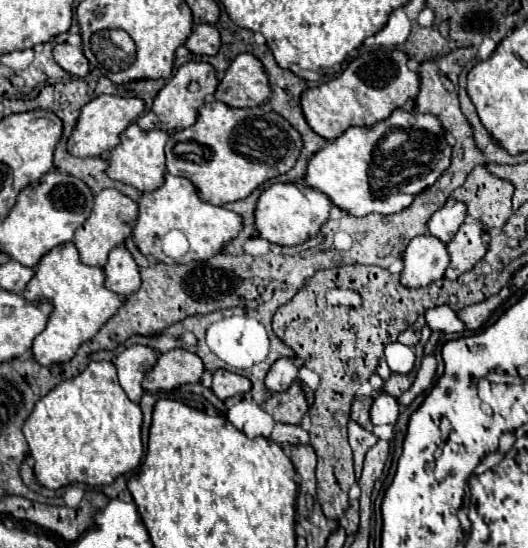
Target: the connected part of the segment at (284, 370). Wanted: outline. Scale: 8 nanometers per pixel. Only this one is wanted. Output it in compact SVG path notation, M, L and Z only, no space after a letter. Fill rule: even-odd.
M278 359L266 375L266 387L270 391L286 391L298 379L298 365L294 359Z

